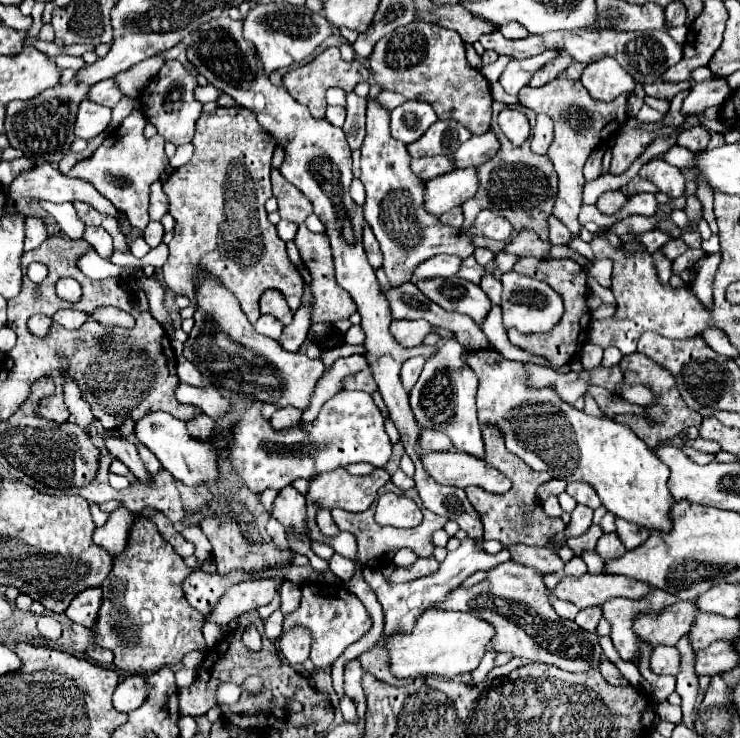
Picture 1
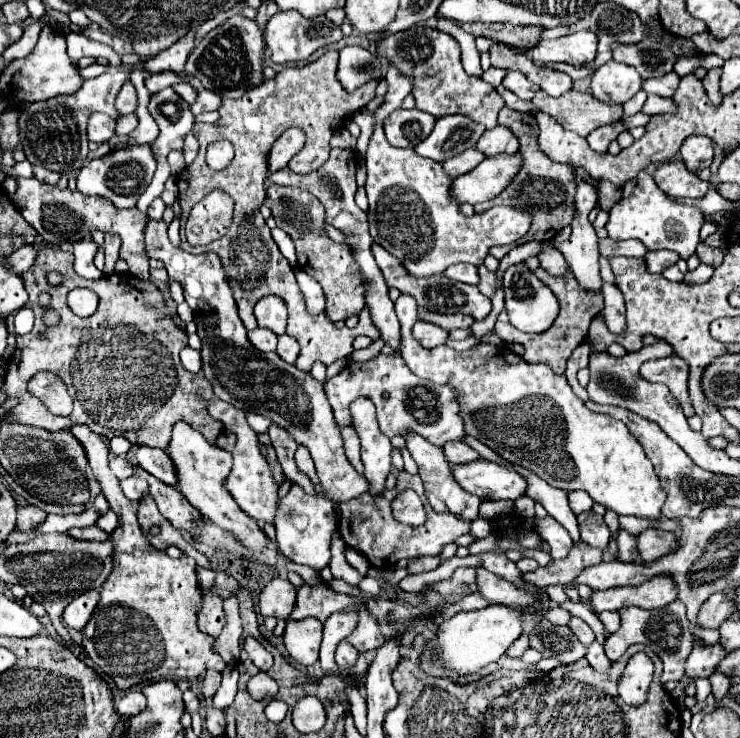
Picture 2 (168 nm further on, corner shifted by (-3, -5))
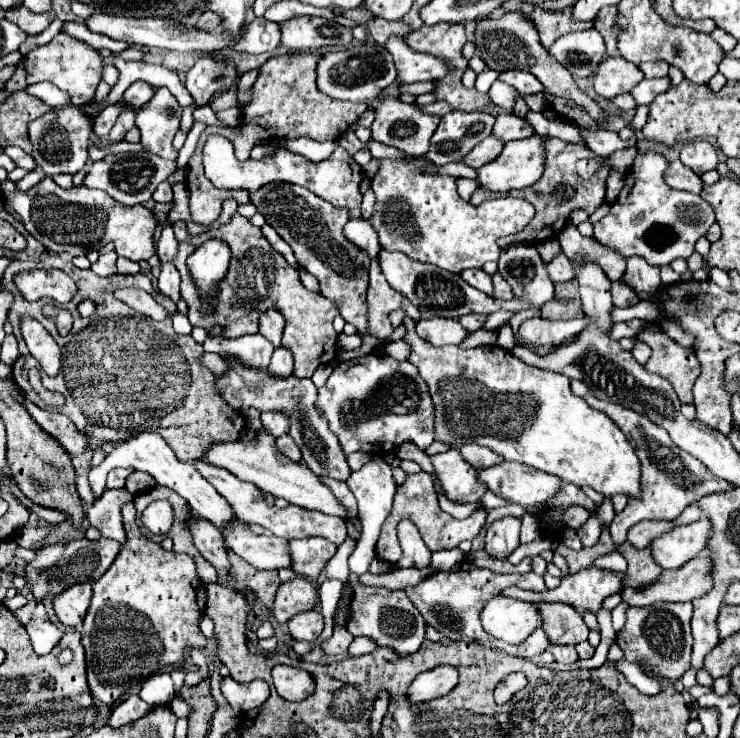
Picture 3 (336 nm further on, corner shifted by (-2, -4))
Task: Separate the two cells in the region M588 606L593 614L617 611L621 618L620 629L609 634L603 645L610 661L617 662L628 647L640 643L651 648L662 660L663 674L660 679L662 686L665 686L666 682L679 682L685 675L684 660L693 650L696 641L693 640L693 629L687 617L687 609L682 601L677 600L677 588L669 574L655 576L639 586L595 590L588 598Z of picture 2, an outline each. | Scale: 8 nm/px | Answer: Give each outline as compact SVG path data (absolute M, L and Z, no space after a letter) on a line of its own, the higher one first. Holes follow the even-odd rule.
M665 573L639 586L595 590L588 598L588 606L593 614L599 615L607 611L618 611L628 606L654 610L663 608L674 600L677 600L677 588L672 577Z
M674 600L663 608L654 610L643 610L634 606L624 607L618 610L621 618L621 626L617 632L609 634L603 648L606 656L612 662L626 653L632 644L645 644L652 651L656 652L663 663L663 674L660 683L665 686L666 682L679 682L685 675L684 660L688 653L693 650L696 641L693 640L692 624L687 617L687 609L680 600Z

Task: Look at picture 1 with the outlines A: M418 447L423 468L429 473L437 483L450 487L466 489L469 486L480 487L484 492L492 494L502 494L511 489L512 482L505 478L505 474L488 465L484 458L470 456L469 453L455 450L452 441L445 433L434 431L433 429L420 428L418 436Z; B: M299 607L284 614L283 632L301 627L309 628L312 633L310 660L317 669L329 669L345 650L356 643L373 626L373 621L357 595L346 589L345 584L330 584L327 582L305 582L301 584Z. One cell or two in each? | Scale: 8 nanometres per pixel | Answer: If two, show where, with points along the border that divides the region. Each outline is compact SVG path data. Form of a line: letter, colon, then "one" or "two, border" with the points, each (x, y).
A: two, border (456, 451), (429, 451), (423, 453)
B: one

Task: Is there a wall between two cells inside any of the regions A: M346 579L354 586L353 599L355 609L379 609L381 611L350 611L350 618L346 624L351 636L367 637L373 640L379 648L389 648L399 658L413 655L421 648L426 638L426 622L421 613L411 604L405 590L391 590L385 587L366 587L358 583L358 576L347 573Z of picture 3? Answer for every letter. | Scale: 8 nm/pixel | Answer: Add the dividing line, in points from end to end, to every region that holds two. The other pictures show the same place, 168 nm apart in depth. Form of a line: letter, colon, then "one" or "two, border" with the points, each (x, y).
A: one

